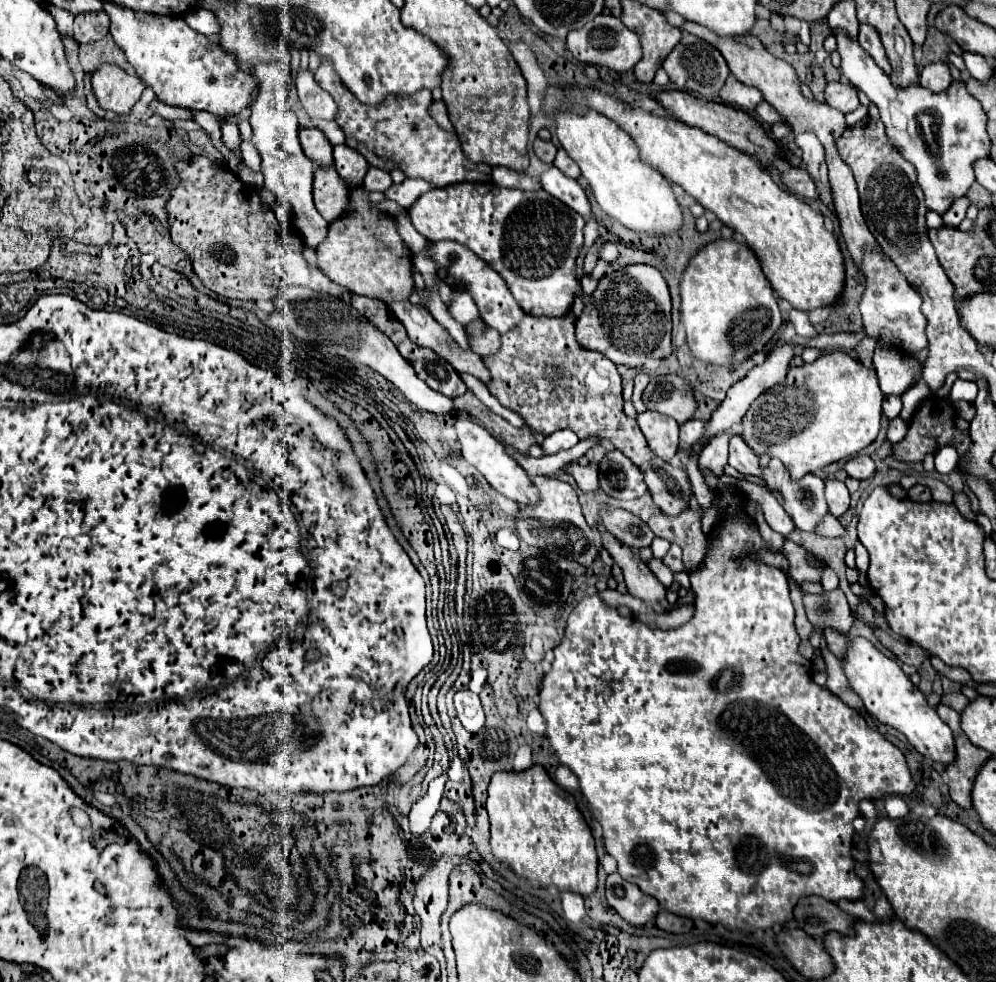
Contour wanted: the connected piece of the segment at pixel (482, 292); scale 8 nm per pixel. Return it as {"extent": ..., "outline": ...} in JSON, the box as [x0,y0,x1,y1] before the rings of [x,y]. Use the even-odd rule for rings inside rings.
{"extent":[428,241,524,333],"outline":[[[434,241],[428,247],[428,257],[434,259],[438,269],[440,271],[444,269],[450,279],[454,279],[454,281],[460,279],[462,281],[462,285],[466,287],[466,291],[474,299],[474,303],[480,311],[480,317],[484,317],[484,321],[490,327],[498,329],[500,333],[506,333],[514,325],[518,325],[518,321],[524,317],[524,311],[514,301],[512,293],[508,291],[506,281],[490,265],[486,265],[482,259],[478,259],[476,253],[472,253],[468,247],[464,247],[460,243],[452,243],[452,241]]]}

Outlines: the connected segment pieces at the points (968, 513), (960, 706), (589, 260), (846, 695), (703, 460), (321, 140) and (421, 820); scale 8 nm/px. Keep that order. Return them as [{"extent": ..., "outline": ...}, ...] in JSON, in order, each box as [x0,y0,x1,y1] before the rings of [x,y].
[{"extent":[954,493,976,521],"outline":[[[954,493],[954,505],[958,507],[958,511],[966,517],[966,519],[972,519],[976,521],[976,513],[972,513],[970,505],[968,505],[968,497],[964,493]]]},{"extent":[940,693,970,713],"outline":[[[950,693],[950,695],[942,695],[942,699],[940,699],[942,703],[946,703],[946,705],[950,705],[952,709],[956,709],[958,713],[962,713],[964,709],[966,709],[966,705],[970,705],[970,701],[962,695],[962,693]]]},{"extent":[584,239,604,275],"outline":[[[598,239],[598,241],[590,247],[590,251],[586,253],[586,257],[584,257],[584,273],[586,273],[586,275],[592,273],[596,261],[598,261],[598,245],[602,245],[602,243],[604,243],[604,239]]]},{"extent":[822,634,865,711],"outline":[[[822,634],[822,653],[827,665],[827,681],[826,687],[840,699],[857,711],[865,711],[864,705],[860,697],[850,689],[848,680],[843,672],[839,659],[830,651],[828,651],[824,636]]]},{"extent":[698,431,730,477],"outline":[[[728,431],[726,433],[720,433],[718,437],[712,437],[702,447],[698,465],[712,469],[720,477],[722,475],[722,467],[726,465],[726,459],[728,459],[728,439],[730,439],[730,433]]]},{"extent":[300,127,332,167],"outline":[[[302,127],[300,129],[300,143],[310,161],[320,167],[332,165],[332,145],[318,127]]]},{"extent":[408,779,444,835],"outline":[[[434,779],[428,787],[428,793],[412,807],[408,819],[410,819],[410,831],[412,835],[422,835],[428,831],[430,827],[430,821],[434,817],[434,813],[438,811],[440,807],[440,799],[442,799],[442,787],[444,787],[444,781],[440,785],[436,785],[438,779]]]}]

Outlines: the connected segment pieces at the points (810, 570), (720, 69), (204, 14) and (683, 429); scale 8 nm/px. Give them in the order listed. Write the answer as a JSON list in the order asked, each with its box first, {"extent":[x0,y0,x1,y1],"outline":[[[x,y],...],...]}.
[{"extent":[782,539,824,585],"outline":[[[786,539],[784,541],[784,547],[782,547],[782,553],[784,553],[784,557],[790,563],[790,567],[788,567],[790,577],[798,585],[802,585],[804,581],[820,583],[820,577],[822,577],[822,569],[824,567],[820,565],[820,561],[810,551],[806,551],[802,545]]]},{"extent":[664,33,730,99],"outline":[[[682,33],[682,39],[680,43],[672,49],[672,53],[664,59],[664,71],[668,73],[670,81],[682,89],[682,91],[692,91],[700,97],[706,97],[706,99],[714,99],[718,97],[724,81],[728,79],[730,75],[730,69],[724,61],[724,57],[720,55],[720,51],[716,47],[712,47],[710,43],[690,35],[690,33]]]},{"extent":[182,9,220,37],"outline":[[[194,9],[194,11],[190,11],[182,17],[186,19],[186,25],[190,25],[192,29],[196,29],[198,33],[202,33],[206,37],[216,37],[218,31],[220,31],[220,23],[218,23],[218,19],[214,17],[212,11]]]},{"extent":[680,419,704,447],"outline":[[[690,419],[684,425],[680,425],[680,443],[684,447],[694,447],[698,445],[698,441],[702,441],[702,433],[704,433],[704,423],[698,419]]]}]

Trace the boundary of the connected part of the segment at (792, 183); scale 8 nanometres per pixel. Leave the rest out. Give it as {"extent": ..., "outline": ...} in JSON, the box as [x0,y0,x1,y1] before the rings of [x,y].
{"extent":[782,167,818,199],"outline":[[[792,167],[788,173],[784,173],[782,179],[792,193],[806,197],[806,199],[818,199],[818,187],[814,185],[814,179],[810,177],[810,173],[806,169]]]}

